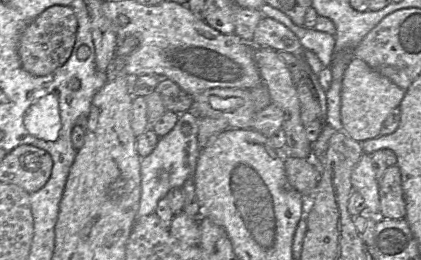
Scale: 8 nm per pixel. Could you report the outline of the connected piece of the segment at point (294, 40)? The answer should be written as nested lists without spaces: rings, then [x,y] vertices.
[[[263,16],[259,21],[252,44],[301,56],[304,51],[298,37],[290,29],[277,20],[266,16]]]

